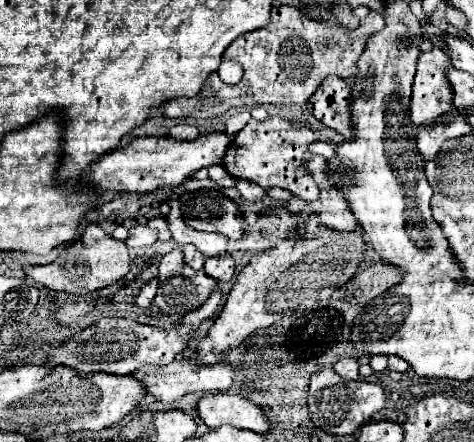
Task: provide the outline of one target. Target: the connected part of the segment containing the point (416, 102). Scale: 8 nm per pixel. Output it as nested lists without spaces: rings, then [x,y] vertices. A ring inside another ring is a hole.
[[[440,48],[420,54],[410,102],[410,118],[416,126],[430,124],[454,108],[454,92],[448,82],[450,66],[450,56]]]

